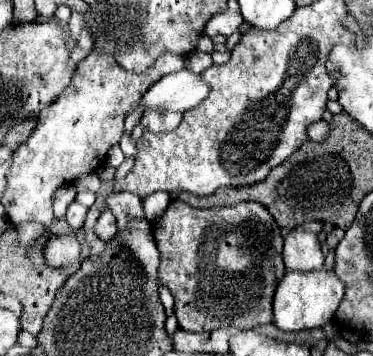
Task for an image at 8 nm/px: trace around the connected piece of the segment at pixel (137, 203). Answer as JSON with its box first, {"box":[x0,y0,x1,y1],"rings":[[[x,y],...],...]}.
{"box":[106,191,144,229],"rings":[[[118,191],[118,193],[110,193],[106,197],[106,205],[110,207],[112,213],[116,213],[118,219],[118,229],[124,227],[128,217],[144,217],[142,211],[142,199],[128,193],[128,191]]]}

